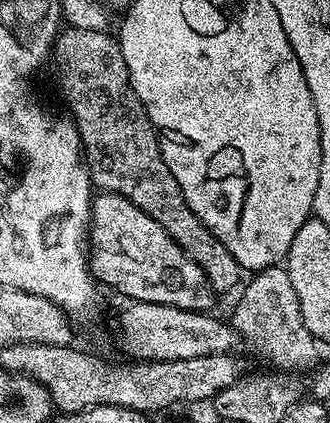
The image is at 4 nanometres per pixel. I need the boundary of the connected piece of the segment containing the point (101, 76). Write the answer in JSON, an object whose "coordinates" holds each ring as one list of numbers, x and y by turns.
{"coordinates":[[66,27,52,46,52,61,58,64,58,89,78,129,82,155,93,184,99,190,119,193,140,207,144,215,156,219,170,238,201,267,215,294,233,294,244,281,242,265,236,263,232,251,200,223,196,211,188,207,180,183,176,183,172,171,168,171,168,163,164,163,163,142,132,87,124,55,117,40,108,33]]}

